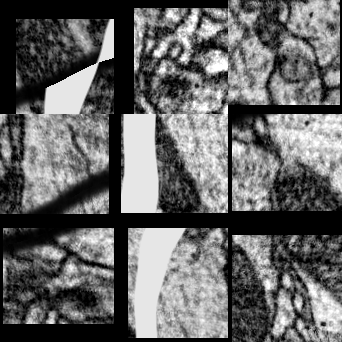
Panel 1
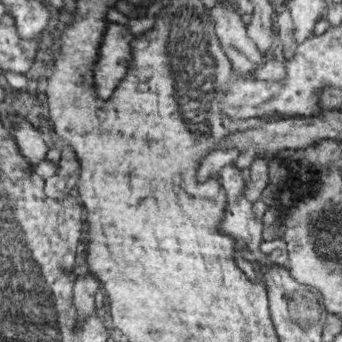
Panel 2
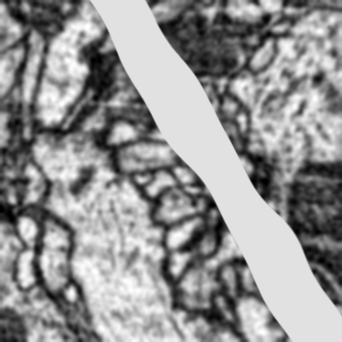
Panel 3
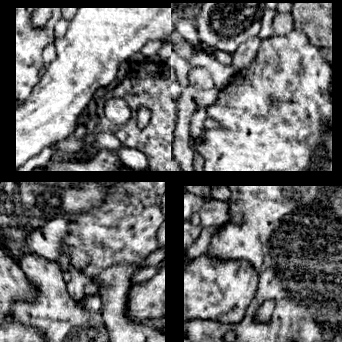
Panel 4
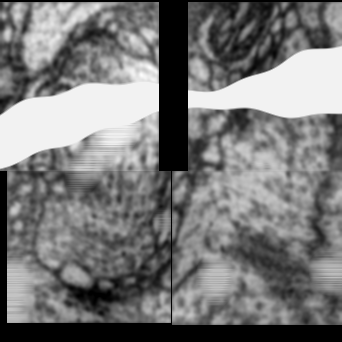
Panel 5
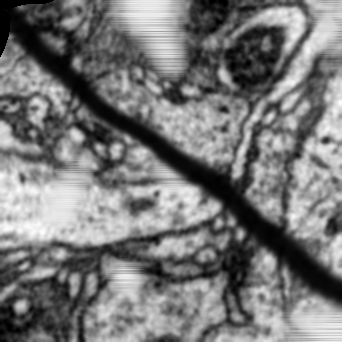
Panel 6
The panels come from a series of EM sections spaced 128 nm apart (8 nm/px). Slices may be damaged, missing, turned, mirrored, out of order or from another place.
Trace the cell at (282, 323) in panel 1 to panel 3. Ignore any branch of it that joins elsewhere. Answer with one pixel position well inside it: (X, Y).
(53, 259)

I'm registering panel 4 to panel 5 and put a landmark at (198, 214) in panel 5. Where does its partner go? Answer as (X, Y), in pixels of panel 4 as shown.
(233, 215)

